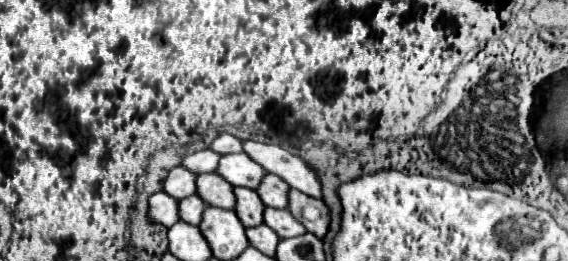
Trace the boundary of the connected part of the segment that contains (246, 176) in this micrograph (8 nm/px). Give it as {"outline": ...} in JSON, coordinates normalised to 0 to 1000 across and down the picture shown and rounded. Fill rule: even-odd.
{"outline":[[[428,582],[389,598],[379,667],[386,667],[407,713],[431,713],[431,720],[442,720],[442,728],[449,728],[452,697],[460,697],[460,682],[467,674],[460,636],[452,636]]]}

